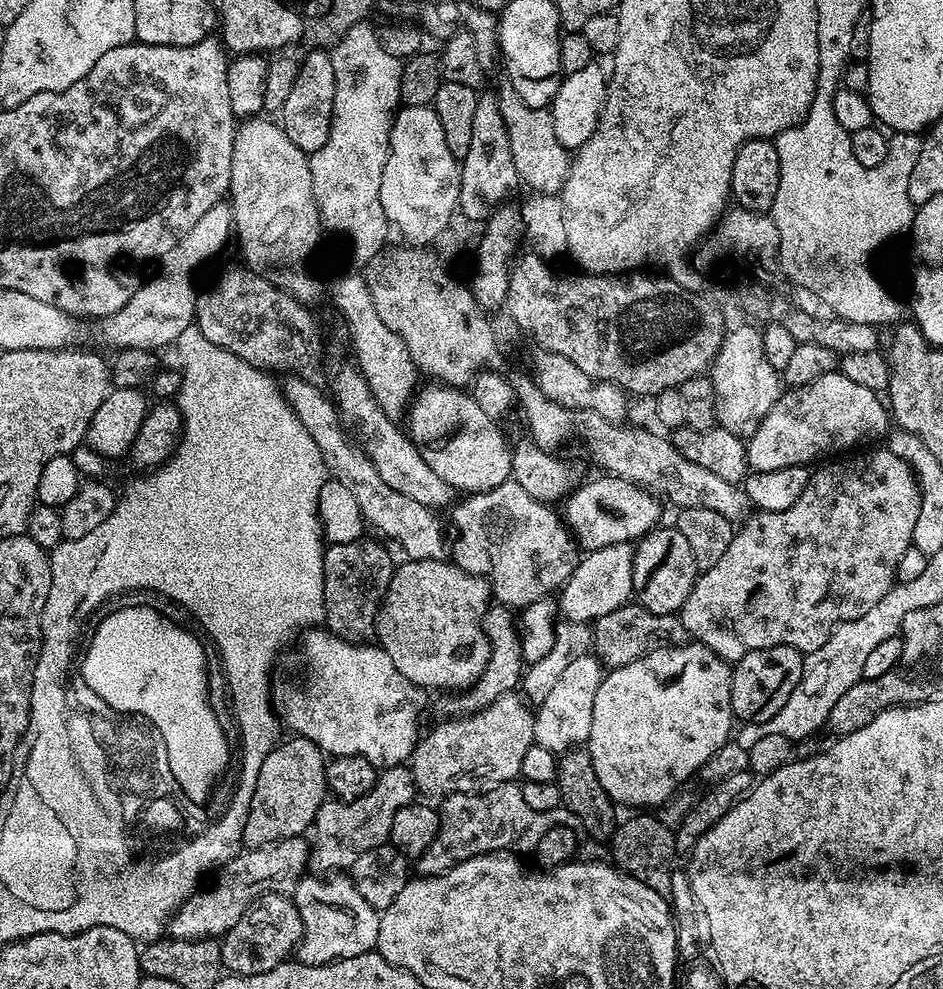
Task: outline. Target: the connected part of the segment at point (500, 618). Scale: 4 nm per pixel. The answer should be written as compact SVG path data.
M493 603L484 616L483 626L484 632L488 635L488 645L490 646L486 666L471 688L461 691L459 694L445 695L448 696L445 700L437 702L436 708L441 712L441 717L455 718L461 714L477 712L479 708L490 706L490 702L494 702L496 697L505 696L508 692L513 691L521 683L526 665L520 645L518 620L513 609L506 604Z

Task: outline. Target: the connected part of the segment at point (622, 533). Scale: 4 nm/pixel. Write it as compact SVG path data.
M600 474L597 480L583 484L566 500L566 523L581 549L592 550L639 541L649 535L660 520L661 501L635 479L620 474Z

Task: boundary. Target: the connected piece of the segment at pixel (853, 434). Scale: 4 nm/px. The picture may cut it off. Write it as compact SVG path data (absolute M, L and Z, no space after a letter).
M828 372L805 388L793 388L777 398L773 408L751 429L752 437L747 437L748 467L761 472L795 464L808 466L815 456L852 448L871 436L883 437L889 428L890 412L878 393L850 382L842 374Z

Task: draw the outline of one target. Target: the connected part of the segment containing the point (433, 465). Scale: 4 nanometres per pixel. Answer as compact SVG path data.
M456 386L440 388L421 387L415 393L406 412L406 432L416 449L422 454L426 466L442 478L457 493L489 492L491 488L502 486L512 475L512 448L504 437L504 432L495 424L494 416L488 408L483 408L467 391Z

